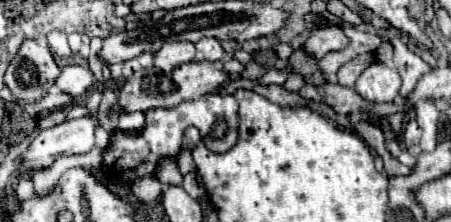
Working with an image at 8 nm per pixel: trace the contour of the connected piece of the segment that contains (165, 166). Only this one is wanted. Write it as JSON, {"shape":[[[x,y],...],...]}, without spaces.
{"shape":[[[162,159],[158,163],[158,169],[156,169],[156,177],[160,179],[160,183],[164,185],[180,185],[182,183],[182,175],[178,171],[178,165],[174,159]]]}

